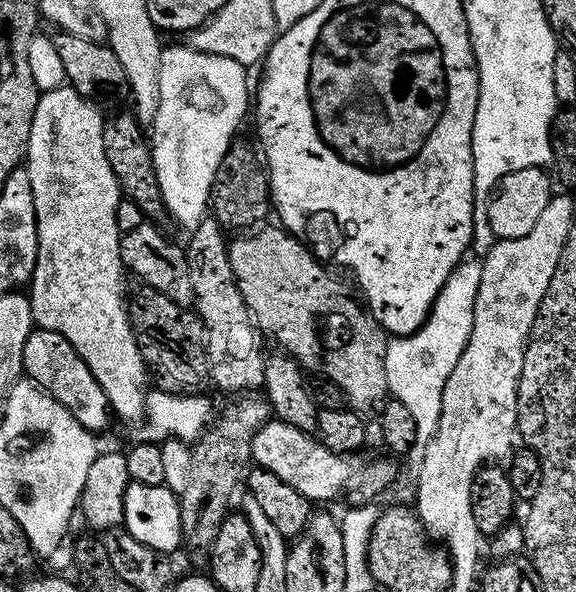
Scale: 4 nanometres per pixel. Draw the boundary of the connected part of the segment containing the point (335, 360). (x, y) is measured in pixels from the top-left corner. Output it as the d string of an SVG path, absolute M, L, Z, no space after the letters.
M260 226L255 230L249 231L247 234L237 235L240 237L238 237L236 241L233 239L228 245L230 270L234 270L234 278L238 282L238 290L242 290L242 298L246 302L246 306L252 311L252 318L256 322L257 329L259 329L267 339L269 336L270 339L276 340L275 347L287 352L289 356L293 356L294 359L300 363L301 368L307 370L309 373L325 376L330 382L342 386L342 394L346 394L346 398L348 399L347 407L351 408L352 411L360 413L360 415L365 418L379 413L390 396L386 380L386 352L389 340L380 340L380 332L376 332L376 328L372 328L372 324L368 324L368 320L364 320L364 316L360 316L360 312L356 312L356 304L351 304L348 300L344 300L344 296L340 296L340 288L336 288L336 284L332 284L333 273L329 271L329 269L324 269L323 266L304 249L304 247L306 247L305 241L297 240L292 233L284 231L283 227L264 227L265 226Z

